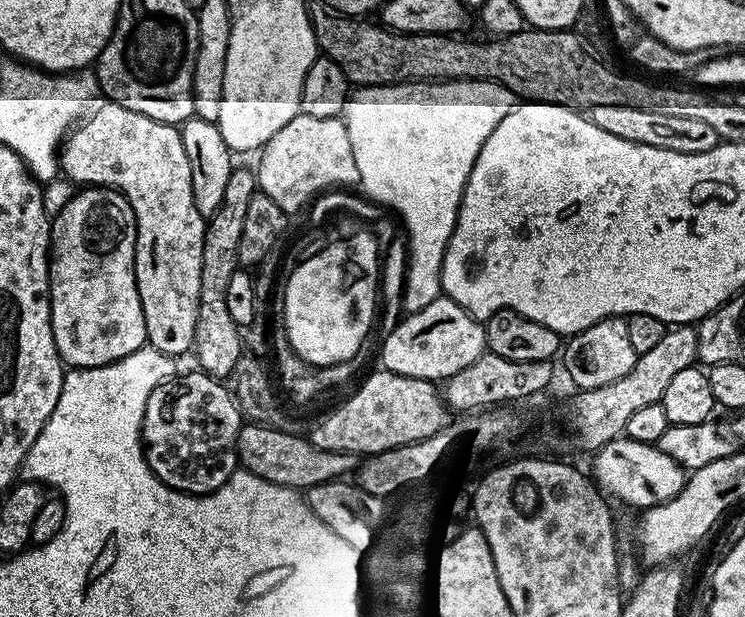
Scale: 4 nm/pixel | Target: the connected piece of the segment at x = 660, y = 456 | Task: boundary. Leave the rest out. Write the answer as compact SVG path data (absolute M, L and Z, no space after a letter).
M627 438L611 440L591 460L590 476L601 493L607 494L613 501L616 499L630 504L635 510L658 506L677 496L684 488L686 469L656 444L643 444Z

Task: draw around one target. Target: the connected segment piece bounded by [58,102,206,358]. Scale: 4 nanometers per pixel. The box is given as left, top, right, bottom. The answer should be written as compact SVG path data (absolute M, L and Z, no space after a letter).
M104 102L94 112L83 122L77 123L63 141L58 153L60 172L76 186L114 188L122 192L130 202L136 219L136 285L142 302L142 314L146 318L147 343L163 356L180 358L184 351L192 348L194 330L198 326L206 227L206 218L194 202L190 158L186 158L186 146L182 146L177 125L146 118L146 114L126 110L126 106Z

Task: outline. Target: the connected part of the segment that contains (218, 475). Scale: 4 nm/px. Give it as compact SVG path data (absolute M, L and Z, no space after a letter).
M193 370L183 376L177 374L169 380L163 380L158 387L150 394L150 398L146 402L146 410L142 418L142 426L140 427L140 443L144 446L144 461L150 466L150 470L163 482L166 486L170 486L179 492L185 492L191 496L208 496L214 490L218 490L225 484L230 477L238 470L238 461L236 458L236 447L238 446L238 434L242 427L242 417L240 407L236 405L236 400L232 397L231 391L227 387L224 388L219 379L215 376L210 376L206 372Z

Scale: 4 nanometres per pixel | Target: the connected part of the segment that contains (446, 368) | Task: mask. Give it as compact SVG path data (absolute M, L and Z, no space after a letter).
M443 294L430 306L422 306L422 310L407 313L403 318L380 348L380 360L384 363L381 365L399 376L443 382L458 374L458 370L466 370L470 362L478 362L487 349L484 324Z

